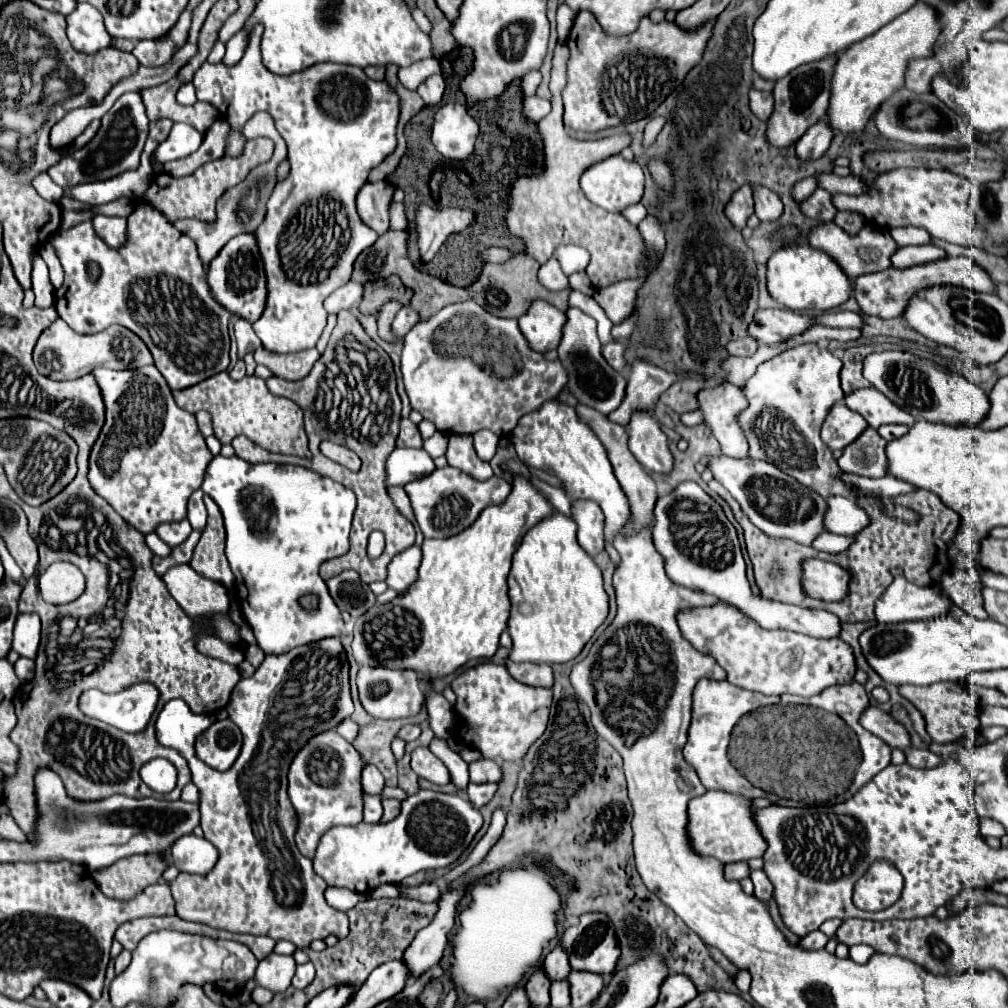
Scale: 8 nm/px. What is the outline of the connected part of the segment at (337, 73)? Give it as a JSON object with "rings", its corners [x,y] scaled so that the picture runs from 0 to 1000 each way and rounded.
{"rings":[[[254,24],[246,34],[246,44],[242,56],[236,63],[224,65],[222,62],[208,63],[202,62],[192,73],[194,97],[198,101],[208,101],[216,113],[220,107],[222,119],[228,125],[228,135],[224,139],[224,155],[238,155],[244,137],[239,128],[250,113],[264,109],[270,113],[278,135],[286,145],[288,159],[288,175],[274,183],[268,198],[266,210],[260,222],[252,228],[252,236],[262,260],[264,270],[264,306],[262,312],[250,321],[254,333],[260,337],[260,343],[268,349],[286,351],[312,345],[321,323],[323,323],[323,308],[319,300],[333,286],[341,284],[347,278],[347,264],[355,256],[355,252],[369,244],[375,236],[367,226],[355,218],[351,206],[351,194],[361,185],[363,175],[369,167],[373,167],[383,153],[393,147],[393,123],[395,123],[395,95],[383,81],[367,79],[359,67],[341,65],[341,63],[312,63],[304,69],[278,75],[262,67],[258,56],[258,38],[262,26]]]}

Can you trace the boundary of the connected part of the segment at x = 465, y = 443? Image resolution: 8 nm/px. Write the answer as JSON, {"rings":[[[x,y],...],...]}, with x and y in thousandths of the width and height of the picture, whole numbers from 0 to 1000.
{"rings":[[[446,431],[444,433],[444,446],[442,446],[442,456],[446,462],[458,466],[460,470],[474,474],[474,476],[482,476],[486,474],[490,468],[486,464],[484,458],[476,456],[470,442],[468,442],[468,433],[454,433],[454,431]]]}

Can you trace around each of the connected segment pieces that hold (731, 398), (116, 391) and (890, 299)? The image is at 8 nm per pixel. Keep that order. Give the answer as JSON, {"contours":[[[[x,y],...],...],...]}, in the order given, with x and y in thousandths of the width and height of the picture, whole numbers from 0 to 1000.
{"contours":[[[[718,379],[710,385],[700,385],[692,391],[694,405],[698,407],[700,421],[706,425],[710,437],[714,438],[716,450],[728,454],[742,452],[740,433],[730,421],[732,409],[740,403],[736,387],[724,379]]],[[[153,363],[121,369],[97,365],[91,371],[95,373],[97,381],[101,381],[101,393],[105,393],[105,421],[89,450],[89,482],[129,522],[133,522],[141,530],[153,528],[153,524],[161,518],[183,516],[187,494],[192,486],[198,484],[202,466],[210,456],[210,450],[194,423],[192,413],[175,403],[165,377]]],[[[938,254],[935,258],[921,260],[921,262],[907,264],[907,266],[897,266],[897,268],[879,266],[875,270],[855,272],[849,276],[847,296],[853,302],[853,308],[861,313],[889,315],[889,313],[895,313],[895,306],[899,306],[899,298],[903,294],[907,294],[907,290],[913,290],[915,286],[919,286],[923,282],[946,282],[946,284],[956,284],[956,286],[968,288],[968,290],[980,290],[980,292],[988,290],[988,282],[984,280],[982,272],[974,264],[970,264],[966,258],[962,258],[958,254],[948,254],[948,256]]]]}

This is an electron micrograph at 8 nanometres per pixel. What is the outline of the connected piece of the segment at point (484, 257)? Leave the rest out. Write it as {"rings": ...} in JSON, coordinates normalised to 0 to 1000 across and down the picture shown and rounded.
{"rings":[[[488,244],[488,246],[482,246],[474,256],[478,258],[478,260],[494,260],[494,262],[498,262],[498,260],[502,260],[502,258],[506,258],[510,254],[510,250],[506,250],[506,248],[502,248],[502,246],[492,246],[492,244]]]}

